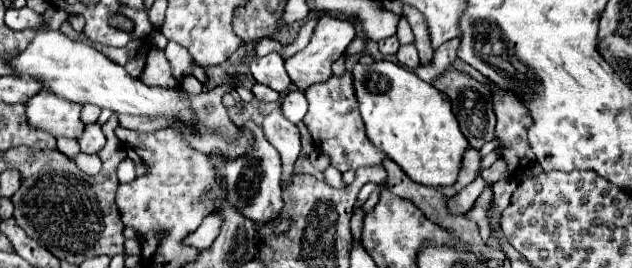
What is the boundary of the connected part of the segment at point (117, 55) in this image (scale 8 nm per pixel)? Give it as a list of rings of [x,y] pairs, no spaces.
[[[140,38],[140,40],[132,40],[128,42],[124,48],[106,48],[102,44],[92,44],[94,48],[98,48],[100,52],[108,54],[108,58],[116,64],[122,64],[130,76],[138,78],[144,68],[146,68],[146,56],[152,50],[152,38]]]

